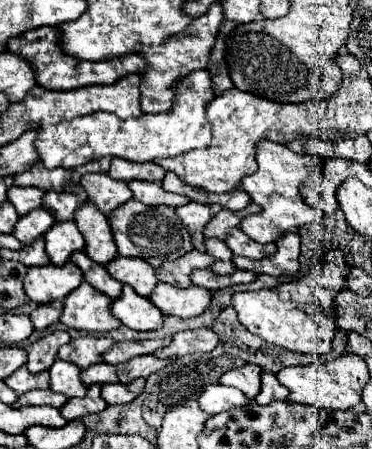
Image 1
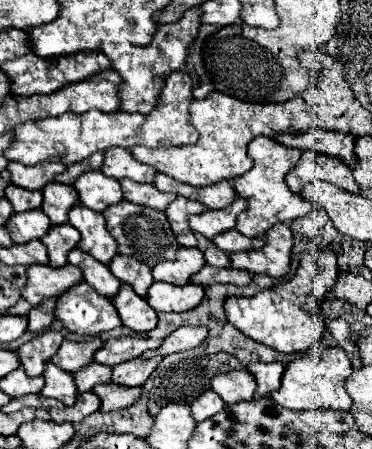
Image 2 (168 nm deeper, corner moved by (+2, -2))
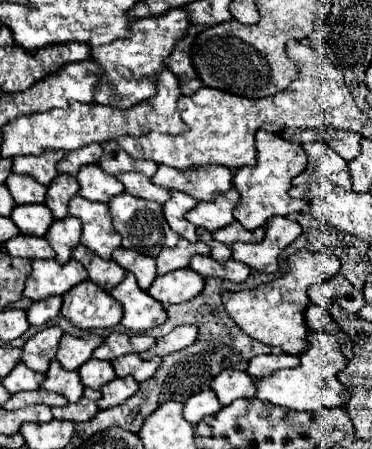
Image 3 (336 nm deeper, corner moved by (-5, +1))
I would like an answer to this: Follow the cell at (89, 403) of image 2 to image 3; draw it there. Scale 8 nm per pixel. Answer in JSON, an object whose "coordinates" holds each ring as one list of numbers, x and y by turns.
{"coordinates":[[85,388,83,396,79,402,75,404,67,404,63,408,53,408,53,418,55,420,69,420,69,422,85,422,91,416,97,414,97,400,99,400,101,392,93,390,93,388]]}

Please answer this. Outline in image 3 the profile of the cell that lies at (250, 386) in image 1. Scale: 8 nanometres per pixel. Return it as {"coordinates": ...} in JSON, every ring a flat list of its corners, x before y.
{"coordinates":[[223,370,219,376,215,376,211,388,217,394,221,406,227,406,237,398,255,396,255,382,247,372,241,370]]}

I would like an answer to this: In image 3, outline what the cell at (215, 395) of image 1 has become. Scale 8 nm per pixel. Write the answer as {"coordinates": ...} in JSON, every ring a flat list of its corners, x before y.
{"coordinates":[[205,390,205,392,199,392,199,394,193,394,189,396,185,402,183,402,183,418,189,420,189,424,197,424,201,418,209,416,209,414,215,414,221,410,221,404,215,396,213,390]]}

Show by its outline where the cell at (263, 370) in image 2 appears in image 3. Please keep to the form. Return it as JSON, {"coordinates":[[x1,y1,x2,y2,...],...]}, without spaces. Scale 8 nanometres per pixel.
{"coordinates":[[261,354,261,356,255,356,249,362,247,372,251,376,255,376,255,378,265,378,265,376,271,376,275,370,295,368,295,366,299,366,299,356,291,356,291,354]]}

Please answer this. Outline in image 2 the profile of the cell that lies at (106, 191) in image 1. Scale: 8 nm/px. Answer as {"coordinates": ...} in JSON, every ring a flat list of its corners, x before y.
{"coordinates":[[88,171,80,175,74,183,74,189,78,191,80,203,98,213,102,213,110,205,124,201,120,183,106,177,102,171]]}

